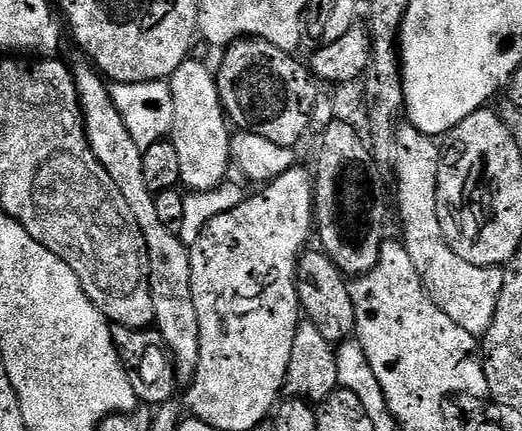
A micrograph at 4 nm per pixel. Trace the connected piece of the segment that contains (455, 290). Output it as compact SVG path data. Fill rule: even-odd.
M409 122L403 124L398 132L398 157L394 160L394 168L398 171L398 212L402 215L401 239L434 305L444 310L460 330L485 337L494 322L506 273L502 268L472 266L472 262L464 262L460 254L450 249L440 230L436 202L438 167L442 161L439 141L416 130Z

